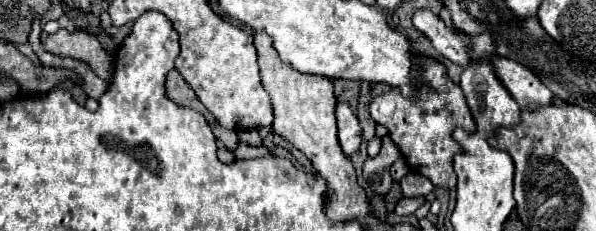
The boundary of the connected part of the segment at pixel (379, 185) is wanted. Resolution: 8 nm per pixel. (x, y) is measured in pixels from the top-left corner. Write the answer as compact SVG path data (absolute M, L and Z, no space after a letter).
M390 136L382 138L382 150L374 158L366 158L364 162L364 178L376 194L386 194L392 188L390 166L400 158L398 146L392 142Z

